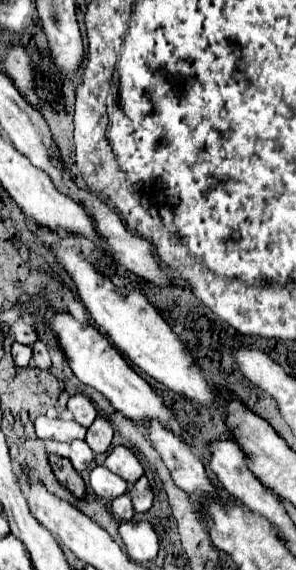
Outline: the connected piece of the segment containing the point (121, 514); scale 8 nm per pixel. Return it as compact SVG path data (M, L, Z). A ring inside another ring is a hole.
M120 495L120 497L112 499L110 509L112 509L112 513L114 513L114 517L116 517L118 521L130 521L132 515L134 515L132 501L130 501L128 495Z

